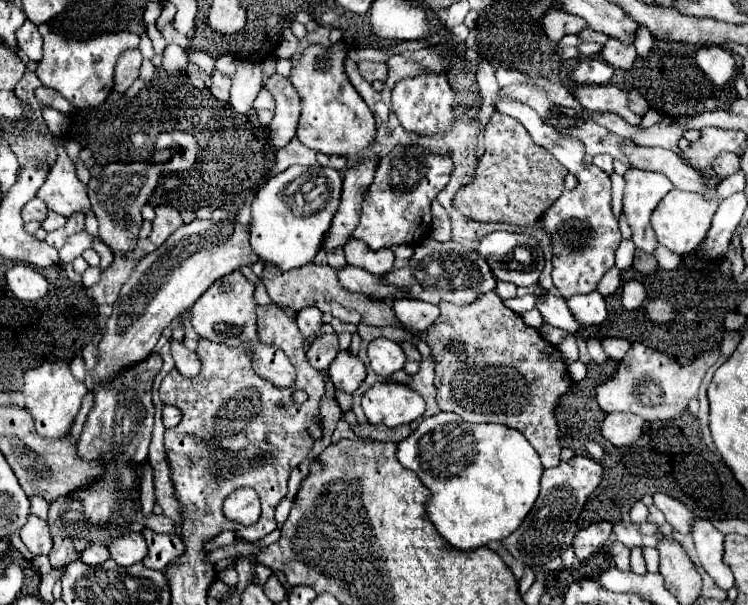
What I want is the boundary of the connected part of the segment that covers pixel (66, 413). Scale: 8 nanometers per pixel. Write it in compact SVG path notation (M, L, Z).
M54 362L54 364L42 364L40 368L26 370L22 394L26 400L26 410L34 418L36 432L42 438L64 438L70 434L74 418L78 416L82 398L86 394L86 386L72 376L70 366L66 362Z

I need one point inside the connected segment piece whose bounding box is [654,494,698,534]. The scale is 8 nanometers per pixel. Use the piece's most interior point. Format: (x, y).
(677, 515)

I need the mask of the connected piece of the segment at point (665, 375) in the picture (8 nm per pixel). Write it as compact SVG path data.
M636 342L634 348L630 348L620 360L616 374L604 384L596 386L596 402L605 413L632 412L648 422L672 420L674 416L680 416L686 410L690 398L698 396L698 388L706 370L716 363L719 356L719 350L712 349L700 357L699 363L680 366L664 352L656 352L654 348Z

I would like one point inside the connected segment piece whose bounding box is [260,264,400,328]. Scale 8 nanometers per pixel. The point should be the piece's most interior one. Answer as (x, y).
(315, 285)

